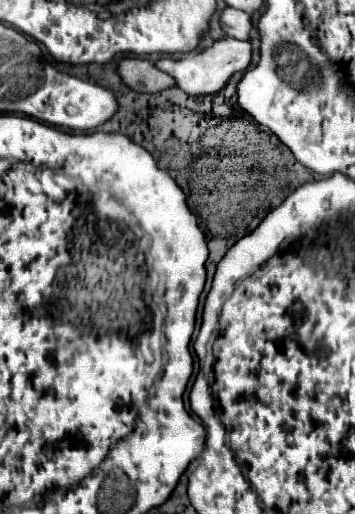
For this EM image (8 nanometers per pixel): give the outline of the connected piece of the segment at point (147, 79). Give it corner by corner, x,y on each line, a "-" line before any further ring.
120,58
118,74
122,82
136,92
160,92
174,86
174,80
160,72
150,60
140,58

